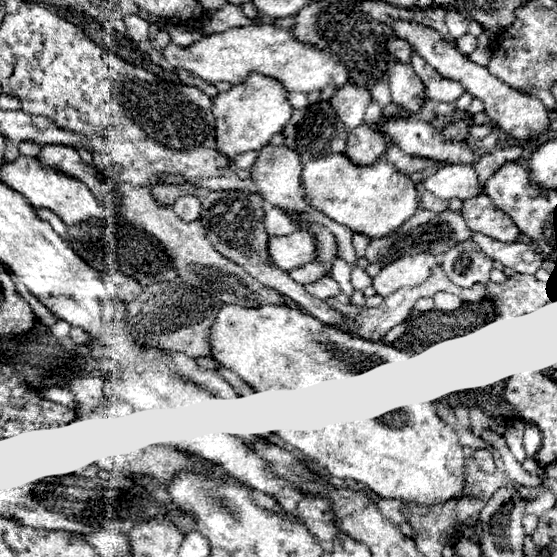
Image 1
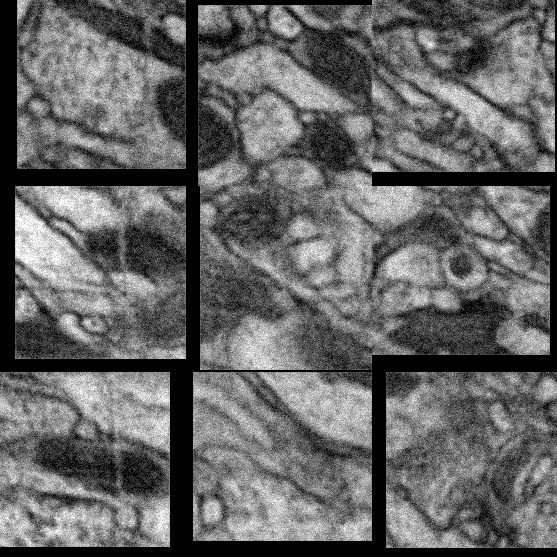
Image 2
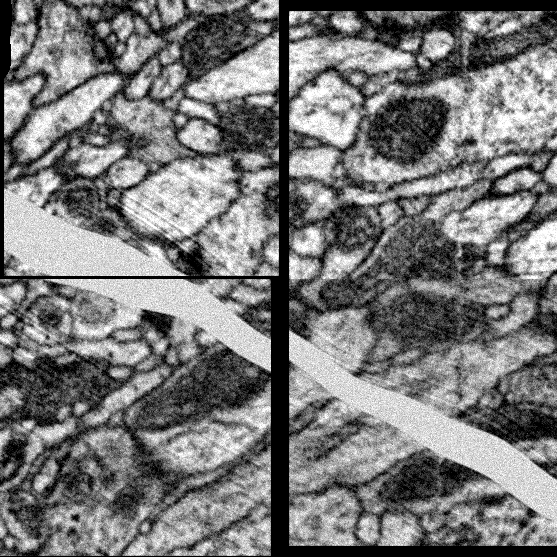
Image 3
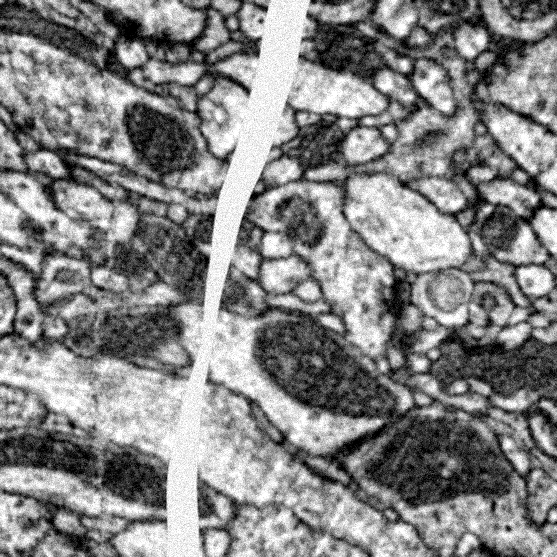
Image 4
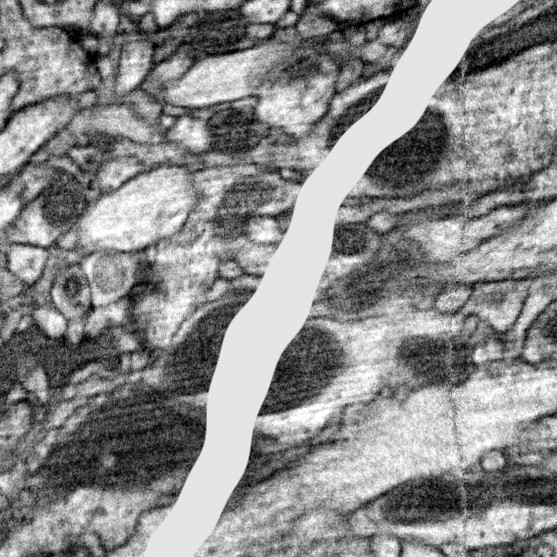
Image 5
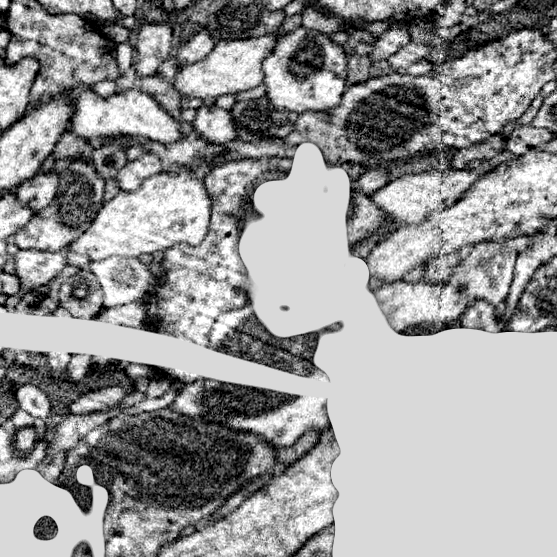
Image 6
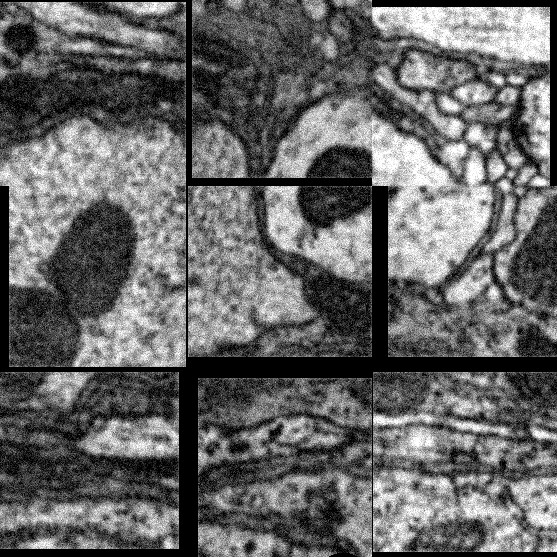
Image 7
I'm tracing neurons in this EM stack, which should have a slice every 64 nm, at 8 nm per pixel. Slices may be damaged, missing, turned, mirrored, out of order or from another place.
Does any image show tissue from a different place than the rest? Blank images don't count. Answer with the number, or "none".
7

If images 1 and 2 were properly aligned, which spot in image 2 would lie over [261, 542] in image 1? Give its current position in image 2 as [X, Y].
[273, 507]

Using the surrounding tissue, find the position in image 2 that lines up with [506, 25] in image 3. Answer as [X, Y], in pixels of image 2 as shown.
[106, 0]

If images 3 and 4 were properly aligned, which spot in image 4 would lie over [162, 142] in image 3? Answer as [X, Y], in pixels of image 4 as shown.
[410, 160]

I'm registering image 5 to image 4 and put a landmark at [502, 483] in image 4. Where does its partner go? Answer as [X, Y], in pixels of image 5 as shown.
[57, 477]

